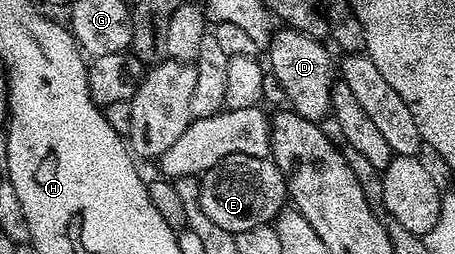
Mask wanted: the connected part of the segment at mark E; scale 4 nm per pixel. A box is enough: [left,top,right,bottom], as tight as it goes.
[198,154,289,234]

